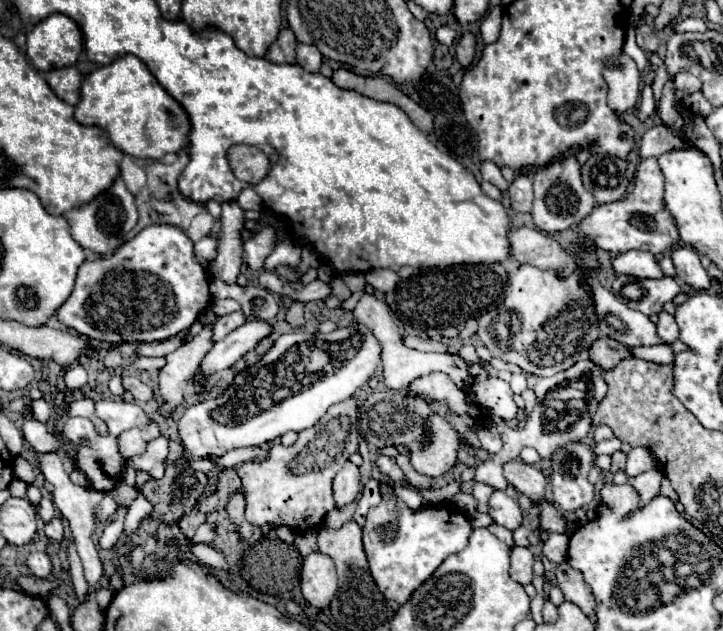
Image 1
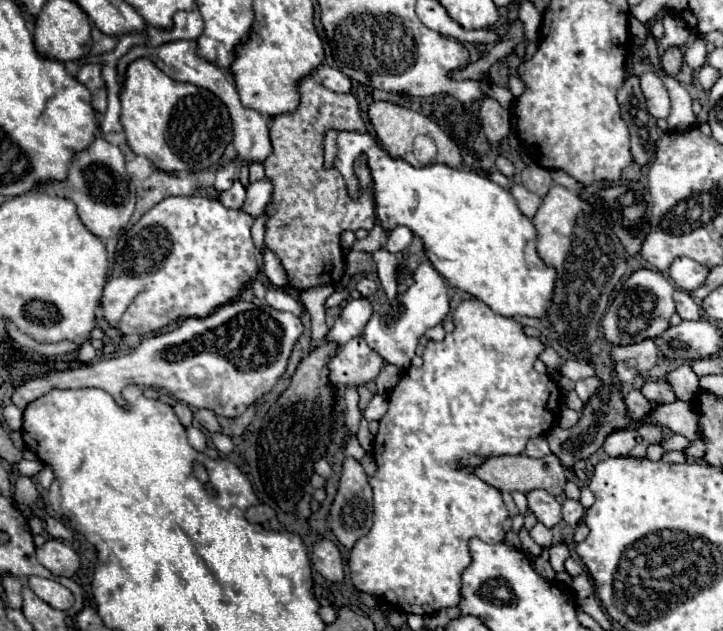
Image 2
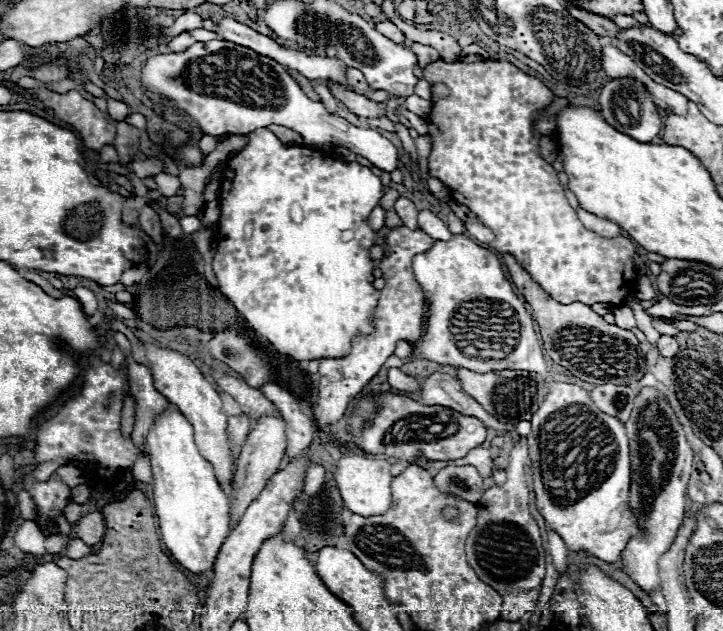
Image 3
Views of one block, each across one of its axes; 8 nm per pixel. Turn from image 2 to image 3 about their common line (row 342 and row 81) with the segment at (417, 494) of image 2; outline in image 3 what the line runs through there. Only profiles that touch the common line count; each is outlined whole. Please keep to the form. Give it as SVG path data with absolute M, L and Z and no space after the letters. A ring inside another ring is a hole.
M436 60L424 68L424 80L430 84L442 82L450 94L446 98L432 96L432 108L428 114L432 152L430 152L430 176L438 178L444 186L450 188L452 198L466 206L476 218L494 232L490 248L498 254L512 254L524 270L560 304L584 302L592 304L622 304L628 296L634 294L638 274L634 270L636 246L632 240L616 236L604 238L588 230L574 208L564 196L564 188L558 180L558 172L540 156L540 134L536 134L534 118L552 102L550 88L540 80L522 70L516 70L512 64L496 60L480 62L444 62Z

